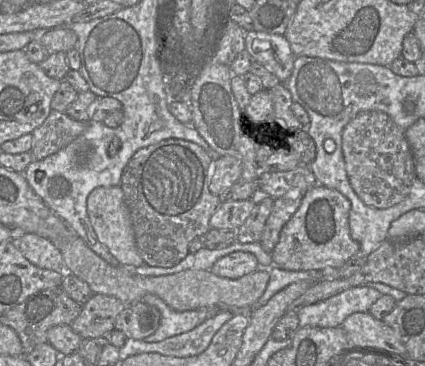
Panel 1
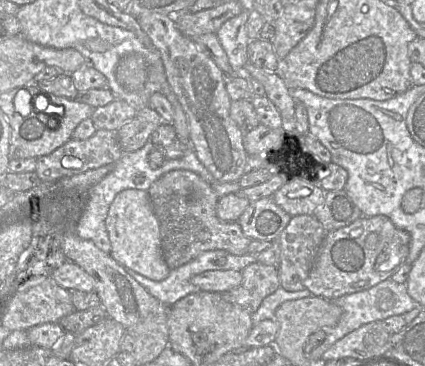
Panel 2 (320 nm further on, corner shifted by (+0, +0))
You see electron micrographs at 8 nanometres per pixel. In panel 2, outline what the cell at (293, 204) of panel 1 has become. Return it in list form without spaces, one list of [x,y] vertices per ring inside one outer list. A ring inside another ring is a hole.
[[[255,262],[247,266],[243,271],[243,280],[240,286],[230,290],[226,295],[226,298],[246,310],[249,314],[255,313],[263,300],[273,294],[278,288],[281,287],[279,279],[278,268],[274,266],[264,265],[260,262]]]

